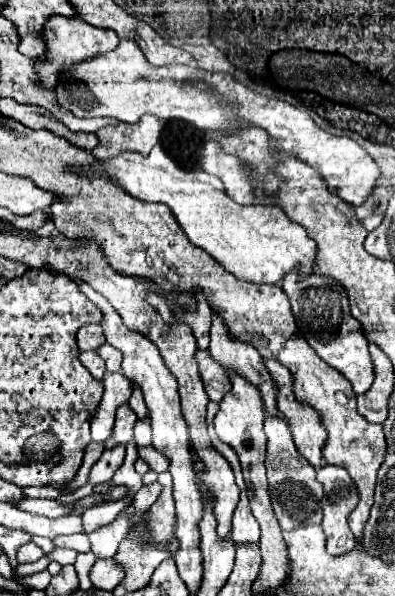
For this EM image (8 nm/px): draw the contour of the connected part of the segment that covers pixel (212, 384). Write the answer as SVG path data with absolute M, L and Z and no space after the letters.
M198 350L196 360L198 360L198 366L200 366L200 376L202 376L202 382L204 382L204 390L208 392L210 400L220 402L224 392L228 392L228 388L230 388L228 380L224 378L222 366L216 360L212 360L208 350Z

